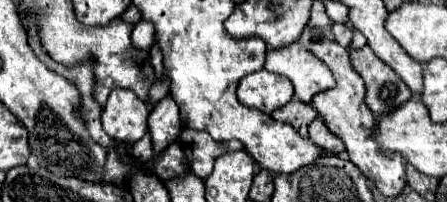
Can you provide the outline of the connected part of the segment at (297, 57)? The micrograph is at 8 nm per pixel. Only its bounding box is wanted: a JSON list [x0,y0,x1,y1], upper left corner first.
[264,42,334,104]

